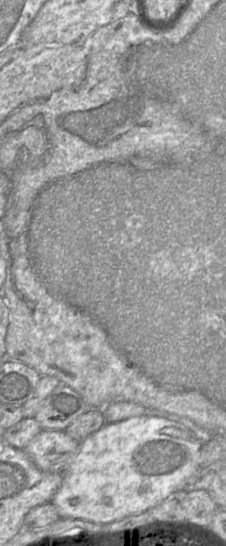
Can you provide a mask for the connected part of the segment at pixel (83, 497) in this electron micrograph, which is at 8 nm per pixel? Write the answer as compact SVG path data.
M134 416L105 423L79 442L78 450L63 471L60 488L51 502L60 518L80 518L94 523L110 523L142 513L177 491L183 491L199 467L203 442L181 422L160 416Z

